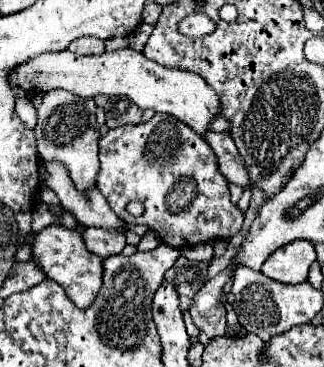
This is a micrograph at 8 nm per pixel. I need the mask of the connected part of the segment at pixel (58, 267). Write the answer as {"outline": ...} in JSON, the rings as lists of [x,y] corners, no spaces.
{"outline":[[[49,225],[45,229],[41,229],[33,243],[31,243],[31,257],[37,261],[37,267],[45,273],[47,279],[59,283],[69,299],[81,307],[87,309],[93,301],[95,301],[95,293],[101,289],[101,265],[103,259],[89,253],[85,243],[83,243],[83,235],[77,229],[67,229],[63,225]]]}

